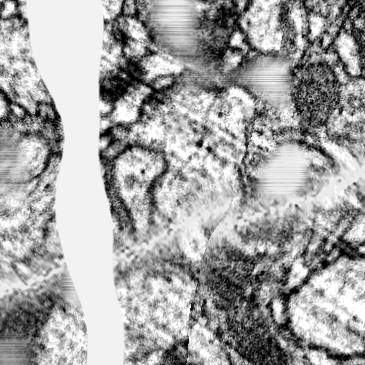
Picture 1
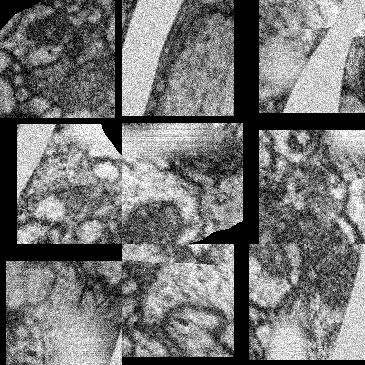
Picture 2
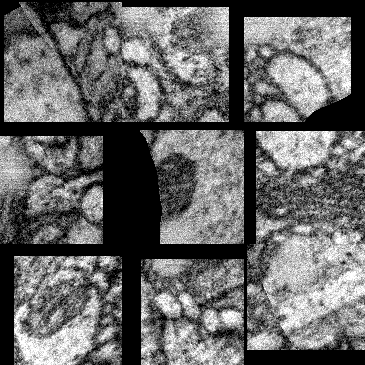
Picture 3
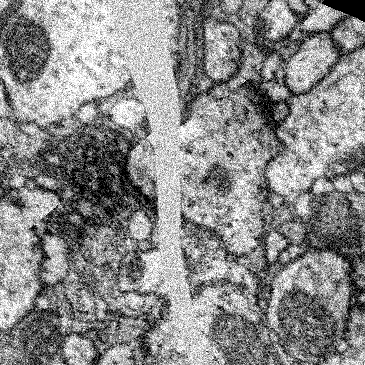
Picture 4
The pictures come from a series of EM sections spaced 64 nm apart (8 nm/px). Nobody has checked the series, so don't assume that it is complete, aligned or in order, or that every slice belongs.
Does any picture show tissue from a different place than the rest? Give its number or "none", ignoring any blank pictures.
none

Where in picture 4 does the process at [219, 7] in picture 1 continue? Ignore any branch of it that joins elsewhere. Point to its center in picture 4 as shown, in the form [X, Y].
[348, 221]

